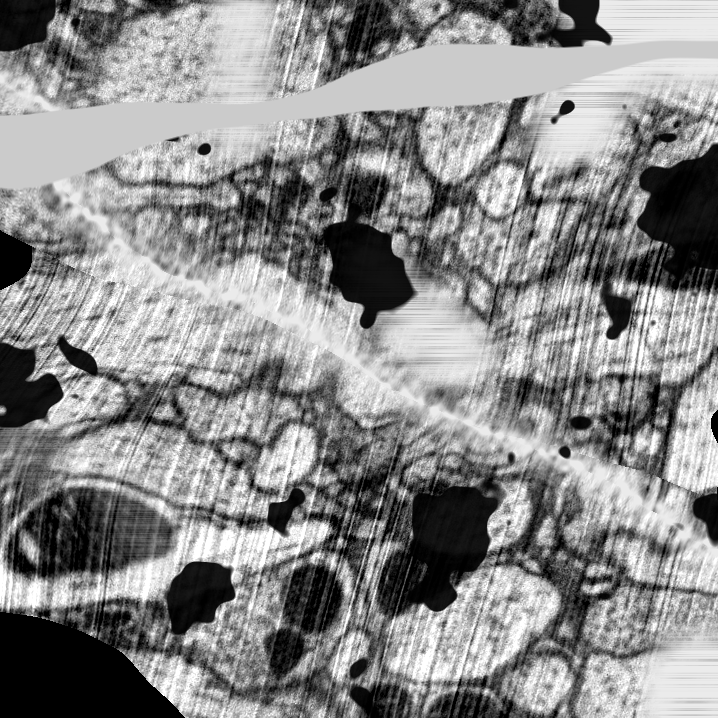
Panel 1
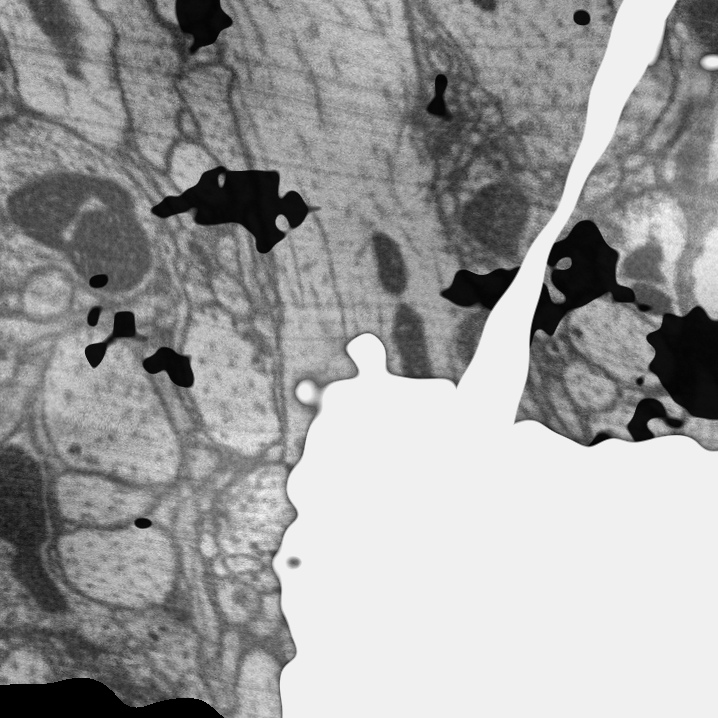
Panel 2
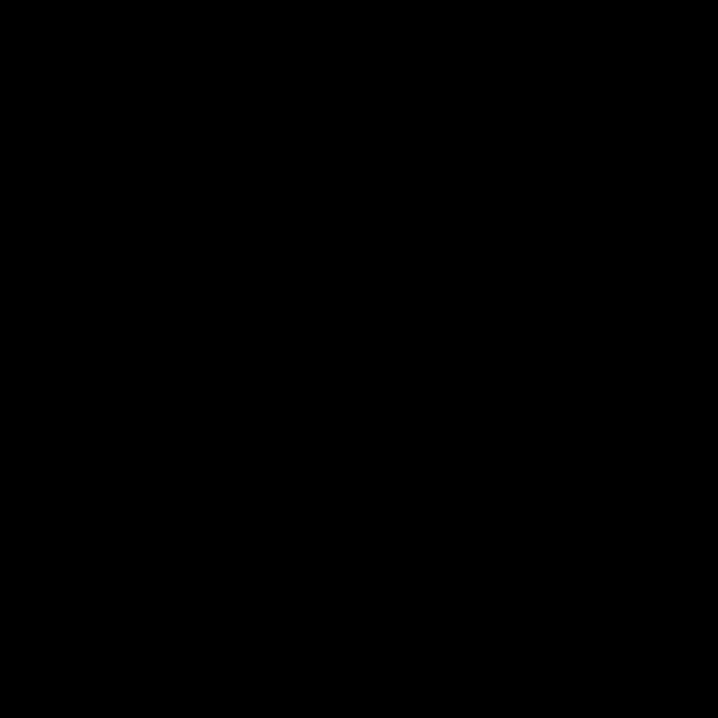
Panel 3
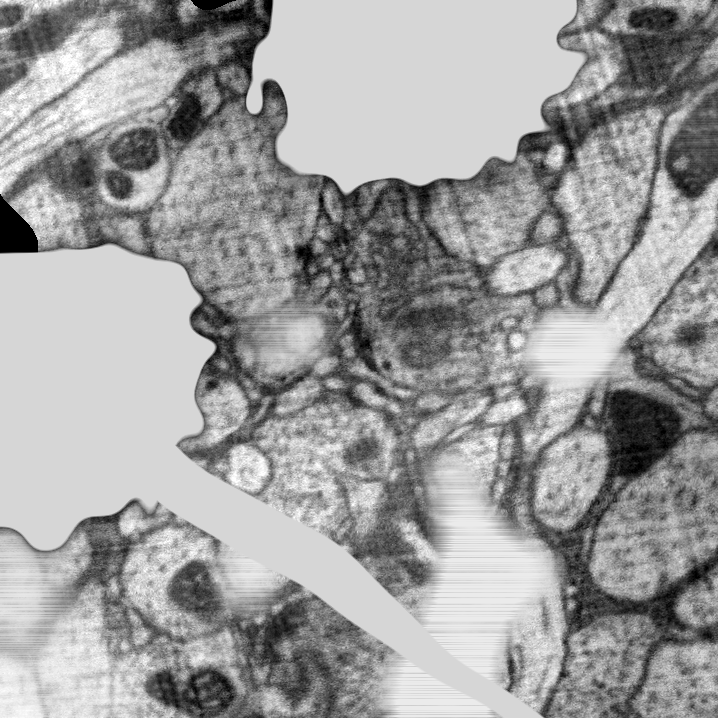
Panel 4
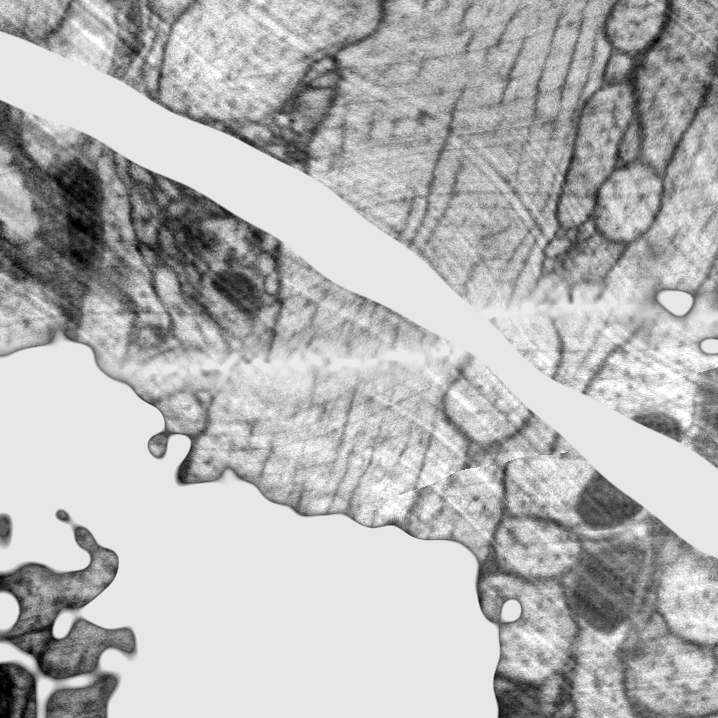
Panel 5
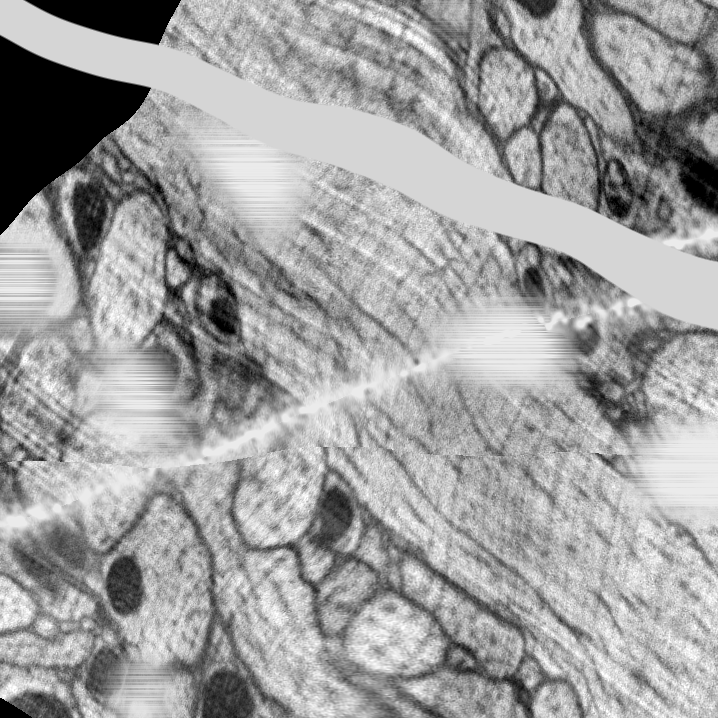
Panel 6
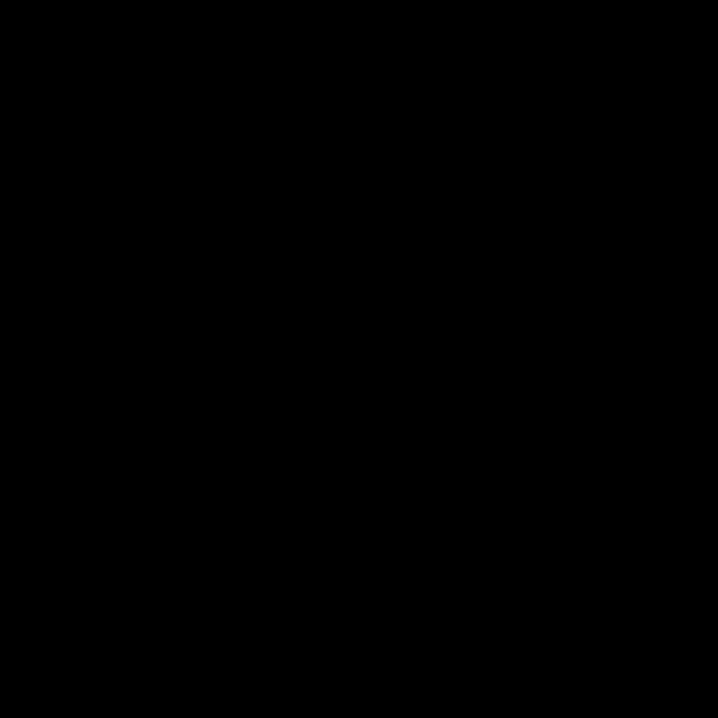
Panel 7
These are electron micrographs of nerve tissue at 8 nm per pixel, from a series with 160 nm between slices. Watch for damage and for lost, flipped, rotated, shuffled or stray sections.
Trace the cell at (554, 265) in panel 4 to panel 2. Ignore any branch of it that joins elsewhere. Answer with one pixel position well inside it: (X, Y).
(192, 168)

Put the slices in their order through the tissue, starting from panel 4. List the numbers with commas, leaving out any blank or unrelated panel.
4, 1, 2, 6, 5

